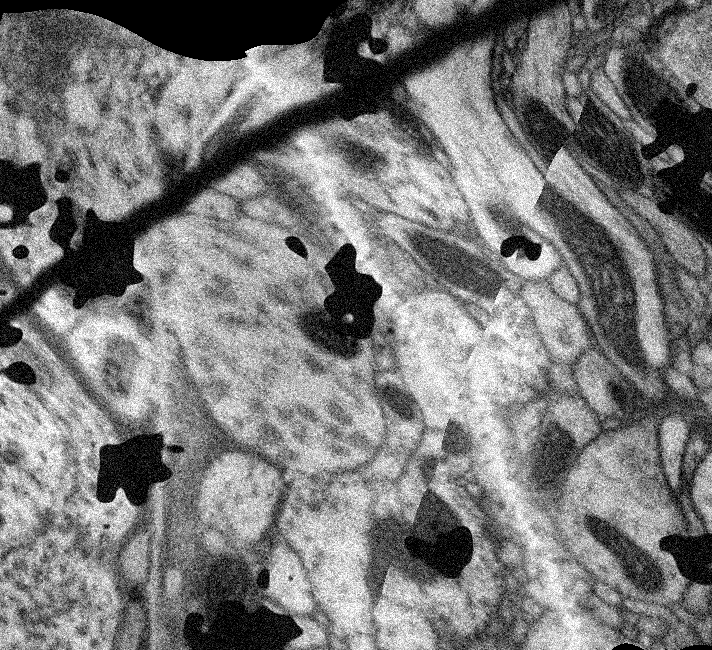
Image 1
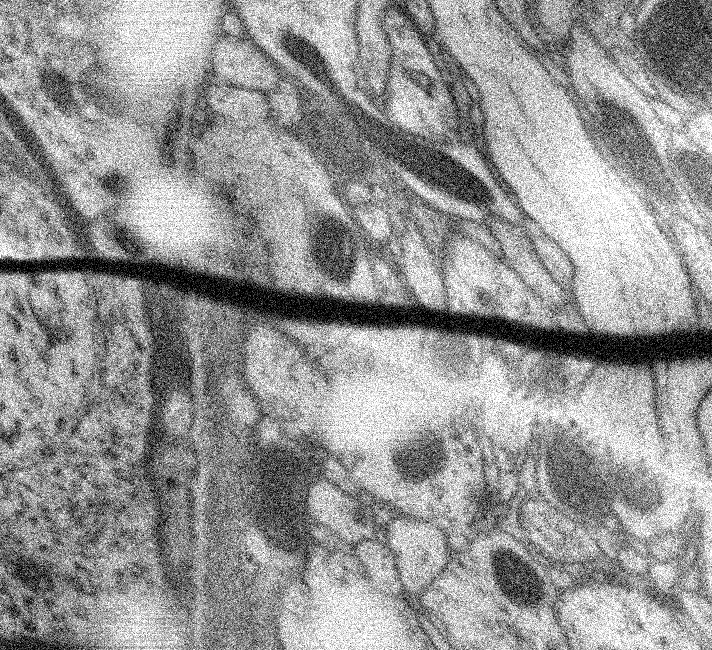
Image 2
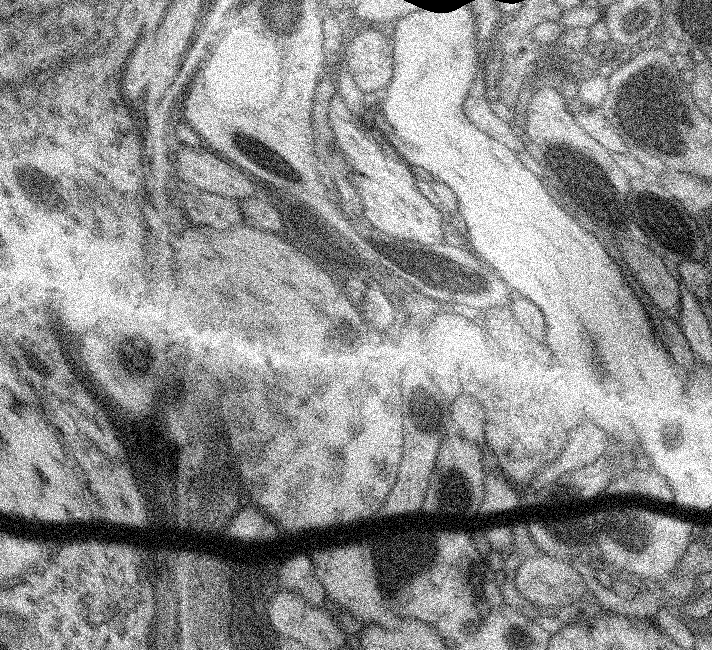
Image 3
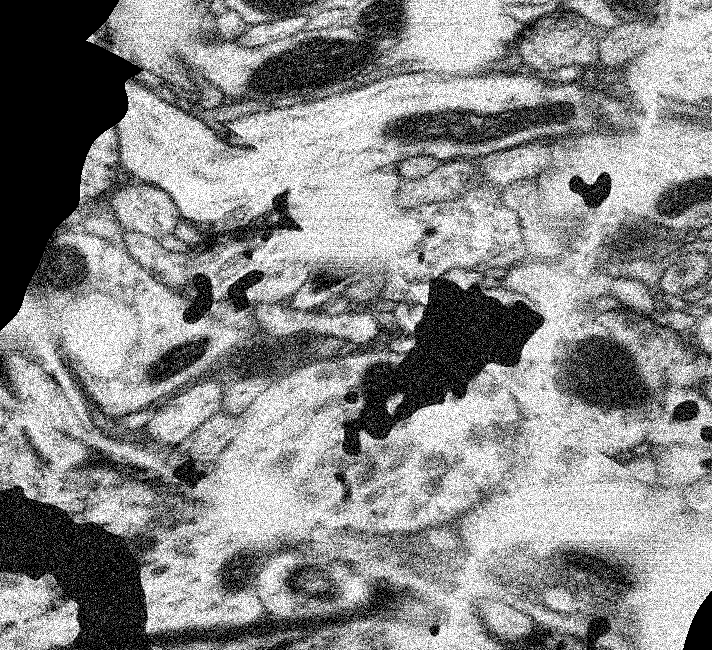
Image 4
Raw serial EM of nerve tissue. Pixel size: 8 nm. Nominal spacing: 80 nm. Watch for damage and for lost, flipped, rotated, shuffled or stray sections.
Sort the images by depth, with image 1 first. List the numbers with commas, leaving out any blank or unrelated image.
1, 4, 3, 2

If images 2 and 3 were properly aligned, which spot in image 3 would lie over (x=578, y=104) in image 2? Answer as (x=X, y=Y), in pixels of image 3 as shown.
(x=545, y=177)

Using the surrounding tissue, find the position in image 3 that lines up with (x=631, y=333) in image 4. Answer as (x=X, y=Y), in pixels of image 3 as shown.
(x=468, y=566)

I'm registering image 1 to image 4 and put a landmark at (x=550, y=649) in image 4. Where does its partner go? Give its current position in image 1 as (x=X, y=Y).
(x=125, y=606)

